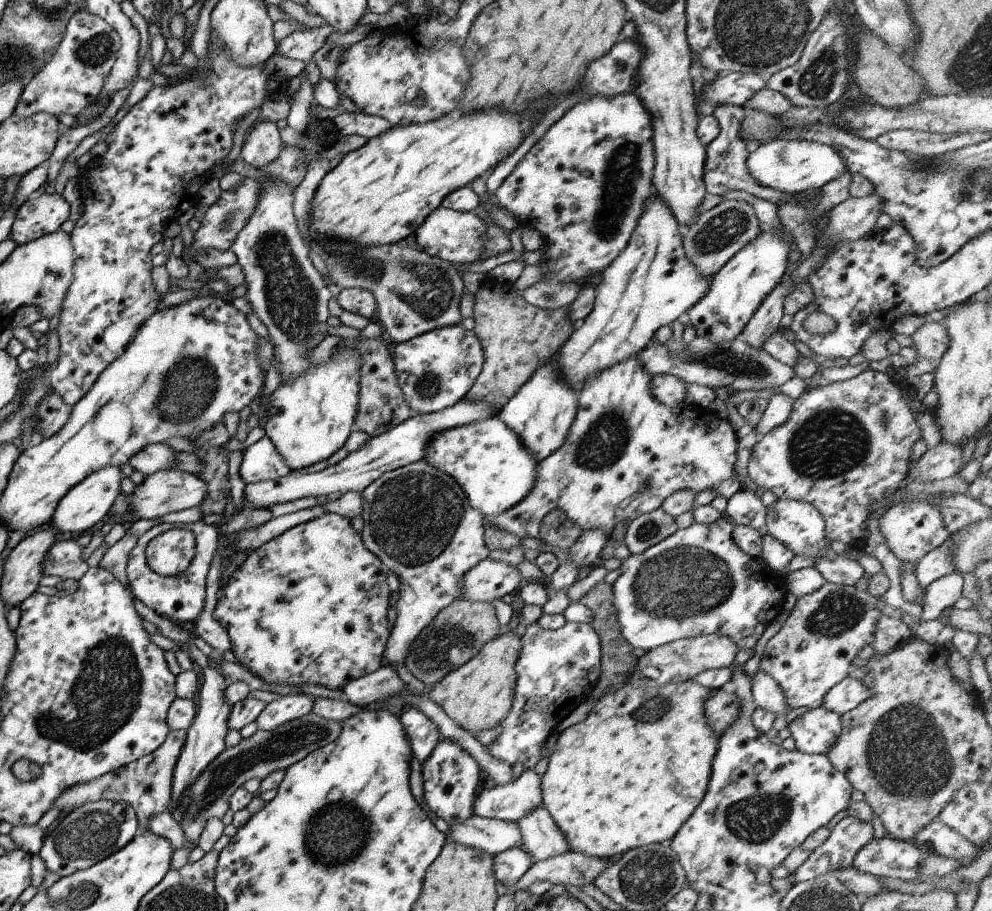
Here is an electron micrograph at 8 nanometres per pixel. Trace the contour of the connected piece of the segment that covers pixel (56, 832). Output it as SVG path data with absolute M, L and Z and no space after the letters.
M98 800L86 802L66 814L56 826L48 830L38 852L48 871L65 877L94 866L97 862L122 850L139 831L133 806L126 802Z

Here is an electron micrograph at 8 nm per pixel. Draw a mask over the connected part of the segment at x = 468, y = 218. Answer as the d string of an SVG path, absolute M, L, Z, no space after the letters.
M440 205L426 216L426 220L418 226L413 238L416 239L418 250L430 256L445 259L453 264L472 264L481 260L484 254L486 224L482 218L474 214L474 211L456 211Z

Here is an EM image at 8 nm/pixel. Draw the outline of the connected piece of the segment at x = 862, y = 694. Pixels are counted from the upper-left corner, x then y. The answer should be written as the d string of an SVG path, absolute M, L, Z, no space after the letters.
M846 677L828 690L821 706L843 715L860 706L867 698L870 698L870 688L864 686L860 679Z

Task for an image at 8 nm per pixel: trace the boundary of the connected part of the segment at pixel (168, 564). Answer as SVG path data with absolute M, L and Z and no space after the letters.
M168 529L154 537L145 550L149 567L162 576L180 576L196 554L195 536L183 529Z

